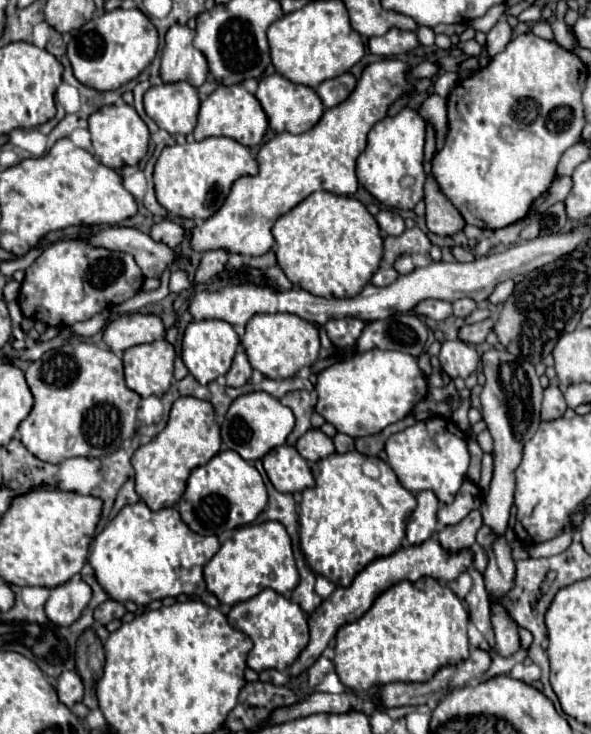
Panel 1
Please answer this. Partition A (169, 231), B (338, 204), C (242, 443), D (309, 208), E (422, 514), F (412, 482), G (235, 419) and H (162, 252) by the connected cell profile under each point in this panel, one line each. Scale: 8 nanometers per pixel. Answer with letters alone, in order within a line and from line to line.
A
B D
C G
E
F
H

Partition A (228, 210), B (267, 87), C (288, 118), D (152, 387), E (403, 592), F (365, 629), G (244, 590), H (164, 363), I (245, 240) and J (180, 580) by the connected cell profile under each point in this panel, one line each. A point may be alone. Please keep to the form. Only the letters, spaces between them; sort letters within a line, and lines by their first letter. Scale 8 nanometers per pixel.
A I
B C
D H
E F
G
J

